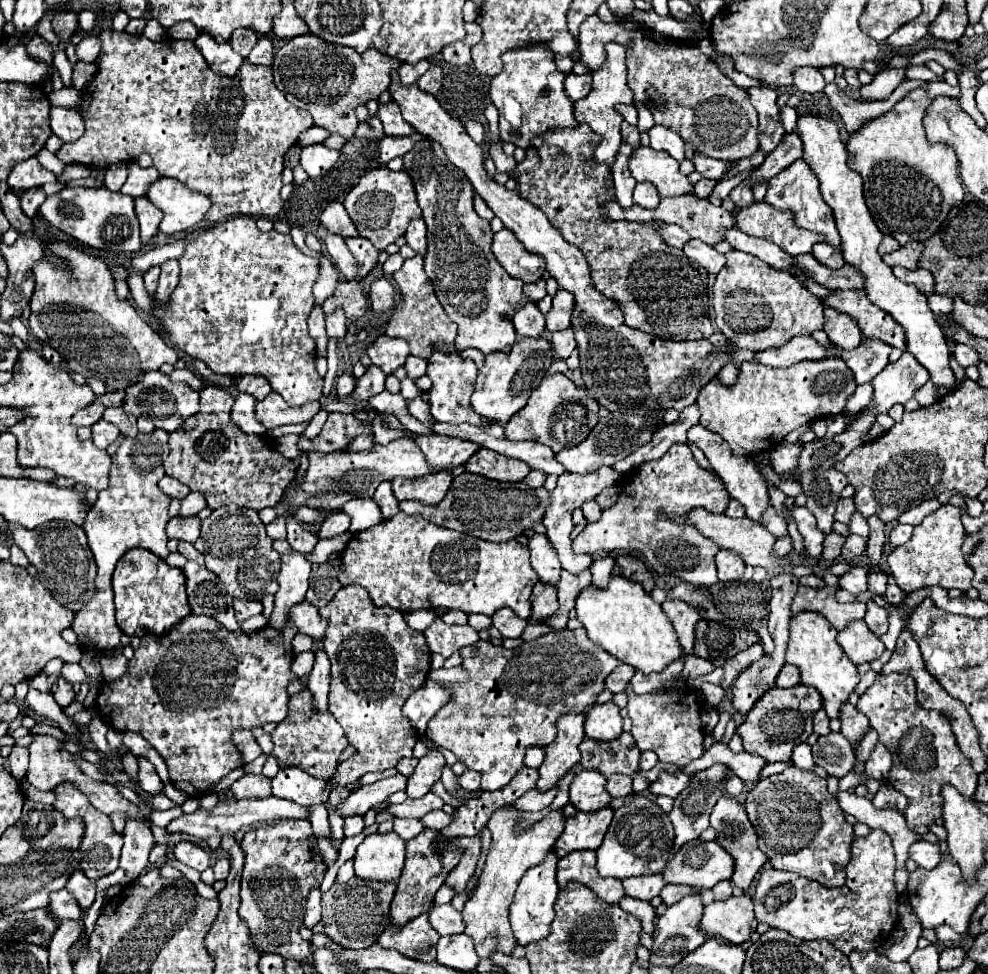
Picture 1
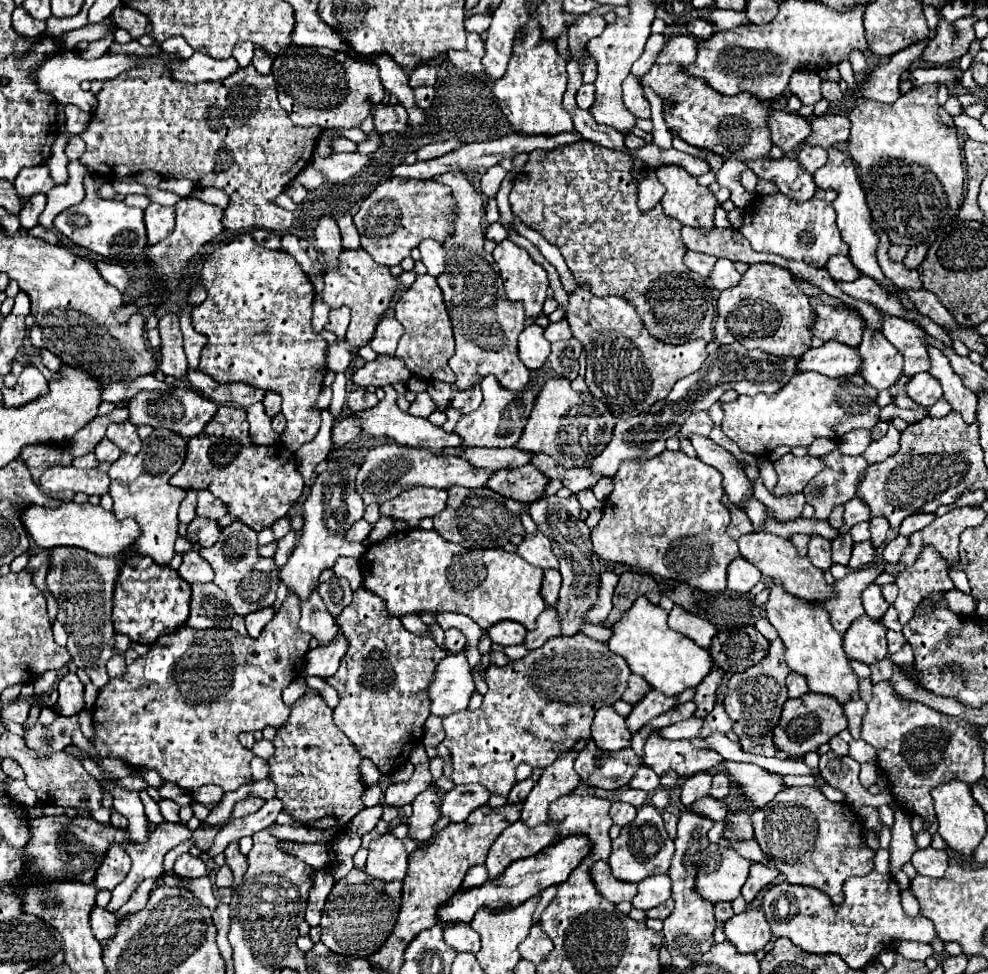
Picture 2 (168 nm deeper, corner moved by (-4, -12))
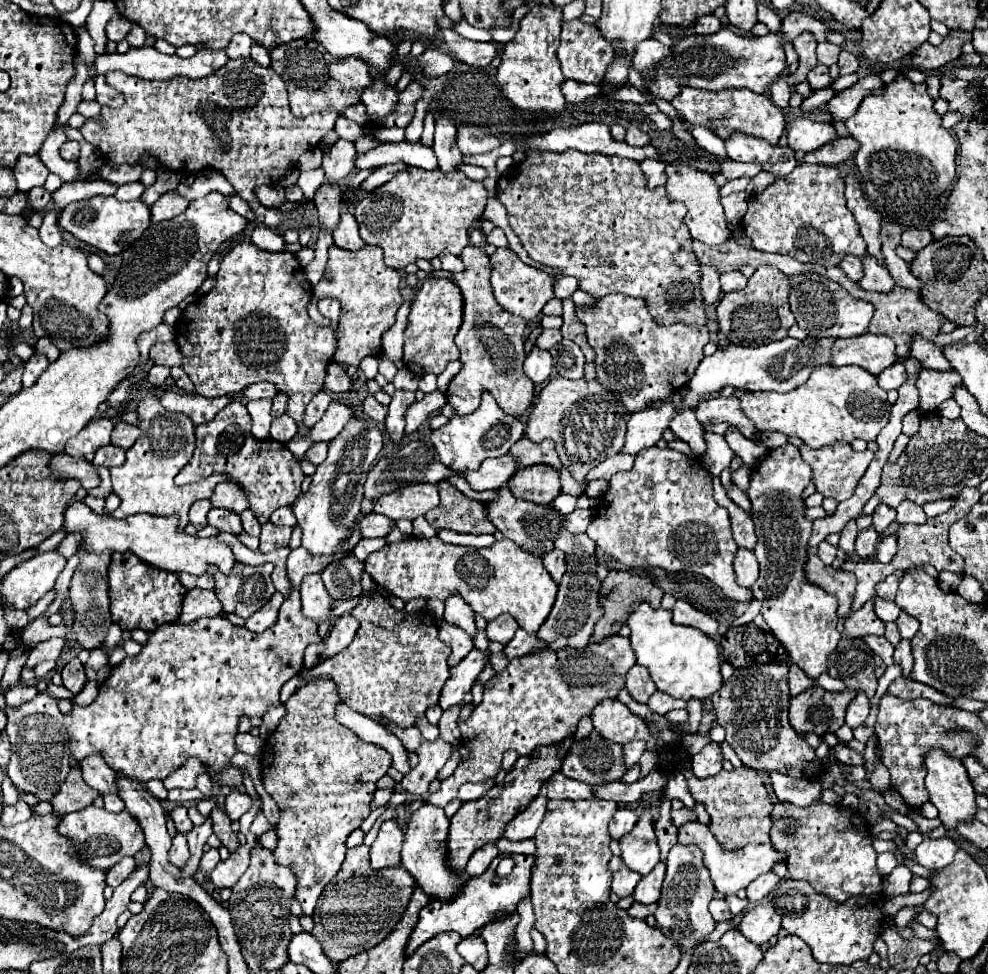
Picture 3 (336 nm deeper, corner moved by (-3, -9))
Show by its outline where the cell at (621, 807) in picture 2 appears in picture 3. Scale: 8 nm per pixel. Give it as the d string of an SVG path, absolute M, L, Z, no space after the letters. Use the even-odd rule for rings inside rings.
M620 807L620 809L614 813L612 821L610 821L610 837L612 837L612 839L624 837L624 833L630 833L630 831L632 831L632 827L634 827L636 821L638 821L638 815L636 815L634 809Z

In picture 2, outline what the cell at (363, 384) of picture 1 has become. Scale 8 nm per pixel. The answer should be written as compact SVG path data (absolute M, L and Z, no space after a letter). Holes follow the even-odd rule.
M347 416L345 420L337 422L333 426L333 432L331 432L331 450L337 450L337 448L343 448L347 442L351 442L357 434L361 432L361 428L357 426L355 418L353 416Z

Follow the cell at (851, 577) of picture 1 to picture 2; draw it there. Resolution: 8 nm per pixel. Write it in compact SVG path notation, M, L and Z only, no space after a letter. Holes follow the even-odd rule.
M871 584L865 592L863 592L863 606L865 606L865 612L869 618L883 618L883 614L887 612L889 604L885 602L883 594L881 594L881 588Z

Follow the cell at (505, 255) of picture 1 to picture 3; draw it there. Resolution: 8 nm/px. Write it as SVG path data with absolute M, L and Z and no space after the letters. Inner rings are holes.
M498 247L496 253L490 257L490 261L492 261L492 289L498 303L512 315L520 315L526 321L536 319L546 301L554 297L552 277L546 271L526 265L510 247Z

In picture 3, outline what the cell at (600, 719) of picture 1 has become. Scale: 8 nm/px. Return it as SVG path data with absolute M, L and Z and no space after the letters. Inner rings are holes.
M608 699L596 705L596 709L592 711L592 723L594 729L612 743L624 745L636 739L652 739L644 721L618 699Z

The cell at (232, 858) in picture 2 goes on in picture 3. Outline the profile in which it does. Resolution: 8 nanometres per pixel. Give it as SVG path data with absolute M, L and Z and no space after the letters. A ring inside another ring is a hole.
M216 805L216 807L212 809L210 817L212 817L212 821L214 821L214 835L222 841L224 847L230 849L230 853L234 853L234 851L240 847L240 843L238 843L236 833L234 833L232 827L230 827L228 815L224 813L224 809L220 809L220 807Z

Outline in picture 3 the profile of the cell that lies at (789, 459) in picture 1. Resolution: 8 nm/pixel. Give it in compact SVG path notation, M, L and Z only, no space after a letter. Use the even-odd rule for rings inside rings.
M788 443L772 449L764 463L752 469L748 497L752 501L752 521L758 535L754 553L760 563L760 577L752 585L752 593L762 603L762 615L774 637L786 649L790 661L806 671L808 677L818 679L818 675L828 671L830 655L836 651L842 633L838 627L836 597L804 579L812 521L802 515L804 503L800 495L810 479L810 465L800 457L800 451Z

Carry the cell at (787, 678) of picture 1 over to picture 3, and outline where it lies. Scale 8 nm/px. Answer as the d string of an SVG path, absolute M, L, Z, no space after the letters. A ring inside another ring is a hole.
M792 665L790 667L790 673L788 673L788 685L790 685L790 695L800 695L802 691L810 689L814 685L814 681L798 667L798 665Z

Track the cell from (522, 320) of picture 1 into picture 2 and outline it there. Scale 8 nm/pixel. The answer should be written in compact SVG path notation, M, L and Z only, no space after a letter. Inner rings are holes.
M529 324L521 332L521 336L519 336L519 358L533 372L545 368L545 362L549 358L549 342L545 340L541 326Z

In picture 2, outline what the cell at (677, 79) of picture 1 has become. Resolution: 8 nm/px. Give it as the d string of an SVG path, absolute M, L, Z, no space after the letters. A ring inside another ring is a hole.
M655 64L645 76L643 82L651 86L663 100L671 100L673 106L665 112L665 122L681 140L691 146L711 150L723 158L735 156L737 160L767 156L773 142L769 136L767 118L773 108L765 108L759 98L751 92L739 92L735 96L723 96L709 88L697 78L689 78L677 64Z

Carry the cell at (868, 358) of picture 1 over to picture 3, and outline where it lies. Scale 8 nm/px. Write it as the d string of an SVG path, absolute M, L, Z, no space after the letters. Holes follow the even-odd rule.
M902 359L892 363L890 367L886 367L882 373L878 373L876 379L878 379L878 385L886 391L888 389L898 389L906 381L906 369L904 369Z

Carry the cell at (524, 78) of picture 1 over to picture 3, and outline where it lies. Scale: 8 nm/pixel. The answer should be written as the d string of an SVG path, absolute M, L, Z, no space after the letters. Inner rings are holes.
M538 3L532 5L520 21L520 31L516 33L516 37L504 45L504 55L496 79L508 101L512 101L522 111L556 113L562 111L566 105L566 97L562 95L562 85L566 79L560 71L560 61L556 57L560 27L562 11L558 7L546 7Z

